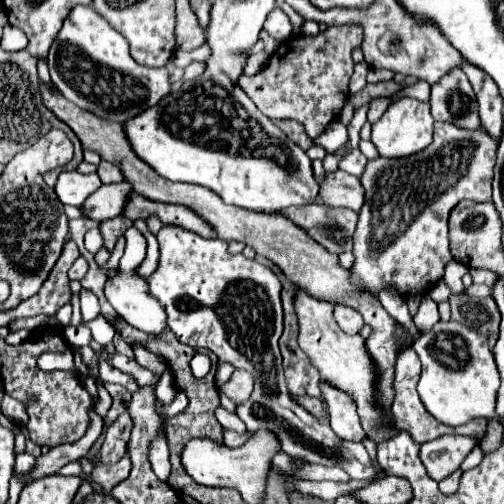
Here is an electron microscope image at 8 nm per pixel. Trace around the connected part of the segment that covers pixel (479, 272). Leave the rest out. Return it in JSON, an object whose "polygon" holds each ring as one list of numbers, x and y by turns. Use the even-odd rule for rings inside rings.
{"polygon":[[470,269,470,275,472,275,474,283,484,283,488,287,494,287,494,283,498,281,498,275,494,271,486,271,486,269]]}

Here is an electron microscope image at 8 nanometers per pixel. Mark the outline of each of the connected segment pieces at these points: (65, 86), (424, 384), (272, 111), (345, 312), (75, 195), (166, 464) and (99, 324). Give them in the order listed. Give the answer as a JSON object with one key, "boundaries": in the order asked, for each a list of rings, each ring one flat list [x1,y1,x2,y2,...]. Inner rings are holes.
{"boundaries":[[[92,5,72,9,56,37,56,43,50,47,48,67,54,85,68,101,100,119,120,125,156,105,170,93,166,67,150,69,138,65,128,51,128,41,114,31,108,21,92,9]],[[456,321,436,323,428,333,414,341,414,351,422,361,418,393,424,407,436,421,458,427,474,417,496,417,494,405,500,375,496,371,494,355,482,335]],[[334,25,326,31,318,33,316,37,310,35,298,35,288,37,282,41,282,45,272,53,266,69,260,73,248,77,240,77,240,87,246,91,246,95,256,103,256,107,270,119,296,119,306,127,306,133,316,139,322,135,322,131,328,127,332,119,336,119,348,99,348,81,352,75,352,49,362,43,362,27,360,25]],[[334,305,334,319,346,335,358,335,360,329,364,327,362,315,346,305]],[[62,171,62,175,58,177,56,183,56,195,64,205,74,205,80,207,80,203,86,201,86,197,90,197,98,187,102,185,98,173,90,173,90,175,82,175,78,171]],[[160,437,152,443,150,447,150,465,156,473,158,479,166,481,170,475,170,461,168,461,168,447,166,447,166,437]],[[98,315,96,319,92,319,92,321,84,323,84,325,92,331,92,339,98,341,100,345,108,345,108,343,112,343,112,339,114,339,114,335,116,335,114,327,112,327,102,315]]]}

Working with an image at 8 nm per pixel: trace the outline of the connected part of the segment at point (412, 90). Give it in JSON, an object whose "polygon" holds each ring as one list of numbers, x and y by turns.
{"polygon":[[419,80,412,86,404,87,400,93,393,95,391,99,395,101,396,99,407,96,415,98,418,101,428,102,430,98,430,89,431,87,426,81]]}

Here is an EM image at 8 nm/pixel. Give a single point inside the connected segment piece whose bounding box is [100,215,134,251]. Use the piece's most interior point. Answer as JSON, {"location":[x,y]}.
{"location":[113,228]}

